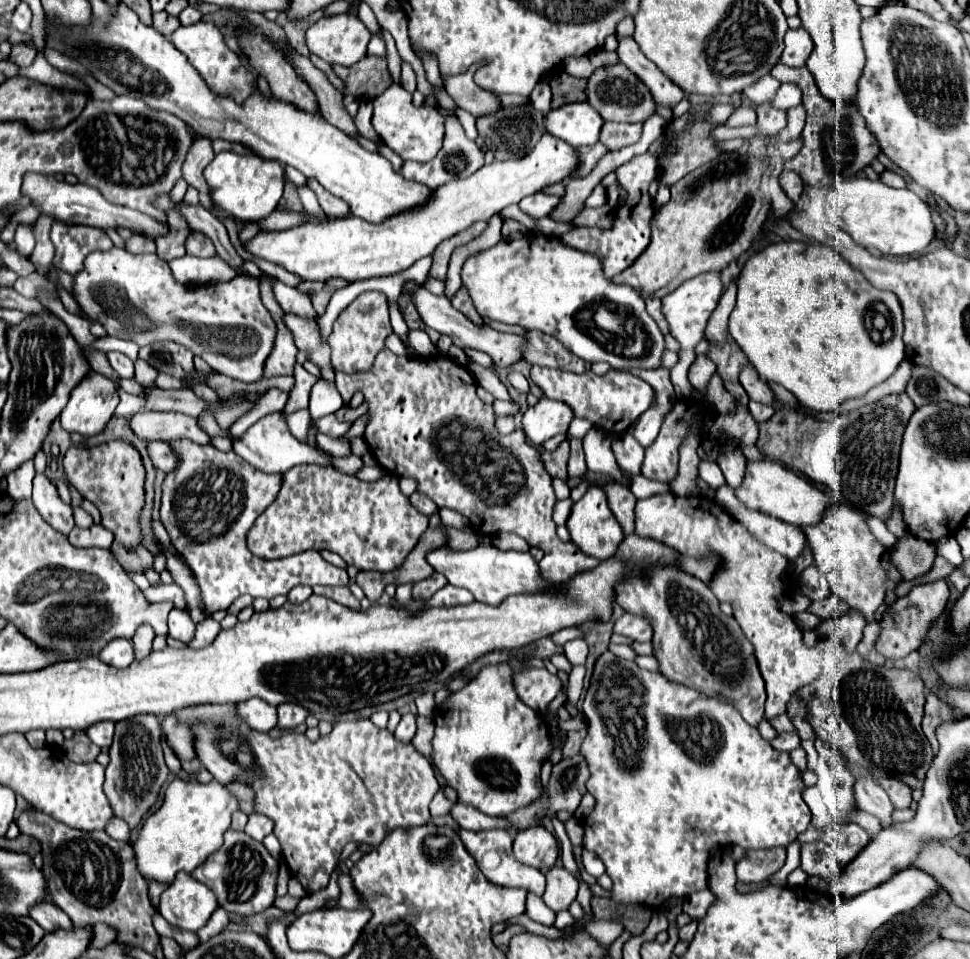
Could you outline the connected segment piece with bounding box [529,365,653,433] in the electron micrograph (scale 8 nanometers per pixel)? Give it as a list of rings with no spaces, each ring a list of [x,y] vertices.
[[[533,365],[529,379],[541,389],[545,397],[567,403],[573,409],[575,417],[589,419],[595,427],[603,427],[611,433],[625,433],[629,425],[643,411],[647,411],[647,405],[653,395],[649,383],[629,373],[621,373],[621,371],[609,371],[607,375],[599,377],[591,371],[577,375],[577,373],[569,373],[561,369],[547,369],[541,365]]]

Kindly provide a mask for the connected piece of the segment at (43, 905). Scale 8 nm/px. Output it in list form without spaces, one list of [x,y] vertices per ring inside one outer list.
[[[39,901],[39,905],[33,905],[29,917],[33,921],[37,921],[45,931],[69,929],[71,927],[71,919],[51,901]]]

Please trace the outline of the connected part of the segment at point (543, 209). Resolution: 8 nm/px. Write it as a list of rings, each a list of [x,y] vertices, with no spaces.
[[[535,193],[535,195],[529,195],[527,199],[519,201],[519,207],[527,213],[527,215],[533,215],[533,217],[545,217],[549,215],[559,203],[559,197],[555,195],[547,195],[547,193]]]

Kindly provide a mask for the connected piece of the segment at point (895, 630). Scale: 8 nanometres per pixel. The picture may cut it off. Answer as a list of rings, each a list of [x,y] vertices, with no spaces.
[[[933,581],[933,583],[925,583],[925,585],[917,585],[911,589],[909,595],[899,597],[895,601],[895,605],[889,609],[889,613],[883,615],[881,619],[881,635],[877,639],[875,649],[885,655],[891,661],[903,659],[907,657],[911,651],[919,649],[927,629],[931,627],[931,623],[945,611],[945,605],[949,601],[949,585],[947,581]]]

